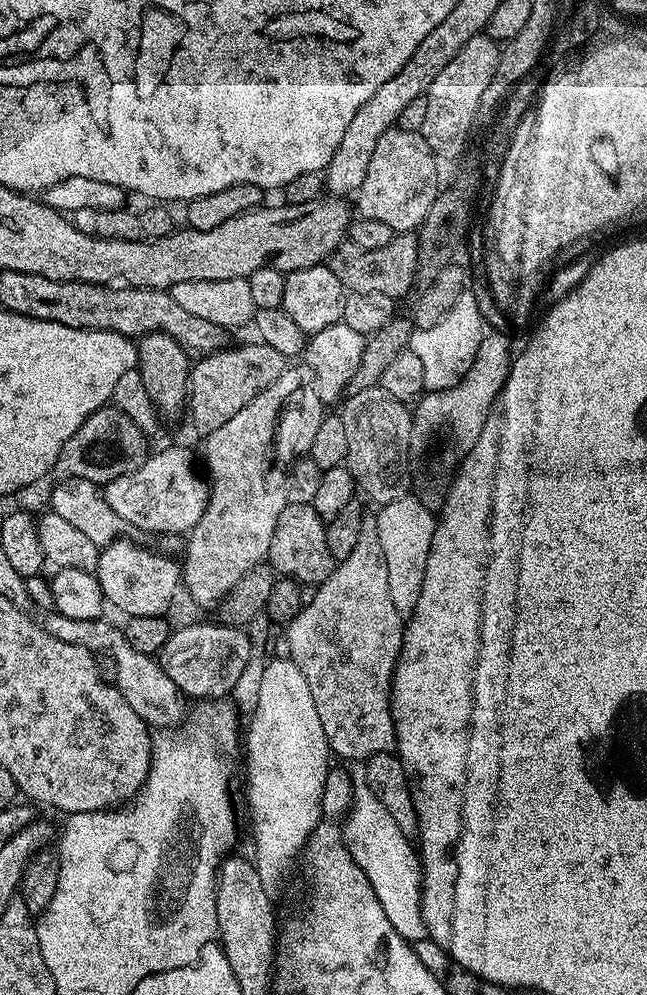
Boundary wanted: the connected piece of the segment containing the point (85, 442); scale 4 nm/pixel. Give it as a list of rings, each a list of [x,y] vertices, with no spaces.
[[[115,406],[99,408],[62,446],[62,454],[58,454],[55,471],[61,472],[61,477],[68,480],[88,480],[97,486],[107,485],[109,480],[119,476],[128,476],[134,470],[138,470],[148,461],[150,455],[149,437],[145,436],[126,414],[122,414]]]

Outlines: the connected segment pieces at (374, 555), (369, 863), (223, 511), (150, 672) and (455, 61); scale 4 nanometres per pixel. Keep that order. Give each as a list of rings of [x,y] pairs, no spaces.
[[[372,514],[365,515],[362,522],[362,535],[358,537],[358,543],[354,545],[354,550],[350,550],[350,554],[346,554],[344,560],[339,561],[336,567],[332,569],[330,578],[326,578],[326,582],[322,582],[315,589],[316,592],[303,605],[300,613],[287,621],[288,628],[288,650],[287,655],[297,664],[299,670],[302,670],[306,683],[310,686],[311,697],[314,698],[315,709],[322,720],[322,727],[328,739],[329,746],[334,750],[335,755],[341,756],[344,760],[360,760],[359,762],[367,762],[370,757],[379,752],[392,752],[396,747],[396,723],[392,717],[392,679],[394,678],[394,670],[396,663],[400,657],[400,651],[404,645],[404,626],[405,617],[401,614],[394,601],[390,598],[389,579],[387,578],[387,564],[384,561],[382,545],[379,542],[378,526],[376,525],[376,516]]]
[[[354,783],[352,808],[342,821],[342,831],[350,856],[354,862],[358,862],[370,886],[374,886],[374,894],[378,902],[382,902],[382,910],[386,910],[390,926],[394,926],[394,930],[398,930],[398,934],[402,934],[402,938],[409,942],[425,939],[426,929],[420,909],[420,857],[417,849],[408,845],[411,844],[409,837],[398,830],[398,822],[390,818],[390,810],[378,802],[368,783]]]
[[[306,366],[300,368],[285,367],[277,380],[266,390],[262,390],[230,422],[218,426],[218,430],[207,433],[204,444],[204,456],[208,459],[207,479],[210,481],[208,505],[198,518],[198,522],[187,533],[188,557],[182,560],[182,584],[188,587],[188,596],[200,608],[213,608],[226,598],[226,594],[254,566],[265,563],[270,550],[270,538],[274,538],[274,526],[278,526],[278,514],[286,510],[288,495],[286,494],[285,465],[276,464],[276,447],[284,428],[280,420],[288,420],[295,412],[304,412],[305,437],[311,438],[318,430],[320,421],[326,412],[326,405],[316,393],[316,379]]]
[[[49,611],[42,620],[42,627],[54,638],[62,642],[70,642],[70,646],[82,646],[88,652],[93,654],[103,654],[114,658],[116,663],[116,689],[130,702],[134,714],[138,718],[145,720],[153,729],[172,730],[177,727],[176,723],[180,719],[185,719],[186,708],[184,712],[185,697],[170,682],[167,672],[161,667],[159,659],[156,656],[147,656],[134,650],[130,642],[126,642],[123,627],[114,625],[108,621],[108,618],[98,620],[83,620],[82,618],[66,618],[58,611]]]
[[[487,34],[470,38],[458,54],[446,63],[442,72],[431,82],[426,93],[426,118],[420,127],[420,135],[424,137],[426,146],[441,161],[452,160],[464,152],[468,144],[468,135],[472,132],[472,123],[476,115],[482,112],[483,94],[495,78],[501,45]]]

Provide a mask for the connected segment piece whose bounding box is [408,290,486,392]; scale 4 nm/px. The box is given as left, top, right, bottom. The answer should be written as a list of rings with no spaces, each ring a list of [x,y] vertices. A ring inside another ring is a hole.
[[[472,290],[458,294],[458,302],[450,306],[450,314],[446,314],[442,322],[434,322],[434,326],[429,328],[416,328],[408,348],[418,354],[422,362],[425,389],[428,392],[441,392],[458,383],[466,370],[470,370],[485,334],[484,316],[480,313],[480,304]]]

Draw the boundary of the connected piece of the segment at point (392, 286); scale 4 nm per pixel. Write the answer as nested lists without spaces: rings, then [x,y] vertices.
[[[397,233],[393,235],[389,245],[377,250],[362,250],[352,241],[345,240],[333,250],[326,263],[330,270],[334,270],[334,274],[338,274],[338,280],[342,282],[347,293],[382,293],[400,300],[416,282],[417,248],[415,233]]]

